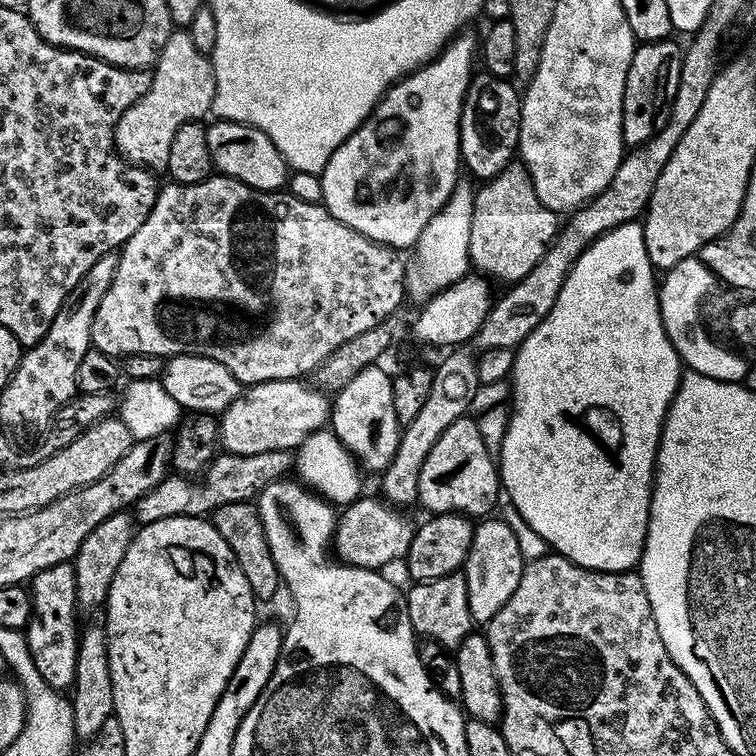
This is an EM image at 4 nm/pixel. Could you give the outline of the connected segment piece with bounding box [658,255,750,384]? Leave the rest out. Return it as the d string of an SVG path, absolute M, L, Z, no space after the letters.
M699 255L682 258L682 262L678 262L678 266L667 269L663 273L658 284L662 326L685 369L698 374L706 374L706 378L718 378L718 382L738 384L743 381L744 375L748 372L749 361L739 351L737 351L738 353L731 352L730 349L715 344L708 337L708 332L704 329L703 322L700 321L700 307L703 306L704 299L716 287L718 287L716 275L700 261Z

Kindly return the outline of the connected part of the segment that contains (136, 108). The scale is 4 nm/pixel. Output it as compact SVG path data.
M174 30L170 38L166 38L166 46L162 46L162 54L156 59L151 74L150 90L118 118L114 138L116 151L129 164L164 170L170 162L170 142L174 142L178 126L203 121L203 116L212 112L216 83L209 53L198 50L186 30Z

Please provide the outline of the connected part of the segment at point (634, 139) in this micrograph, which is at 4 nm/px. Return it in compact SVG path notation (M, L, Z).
M675 39L659 40L653 44L640 44L632 55L630 70L626 74L626 90L622 98L622 134L628 146L645 144L670 118L670 110L674 106L674 94L678 94L678 78L682 74L682 58L684 48L675 44Z

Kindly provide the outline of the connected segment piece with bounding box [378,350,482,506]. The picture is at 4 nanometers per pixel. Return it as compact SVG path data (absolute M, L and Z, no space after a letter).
M452 350L440 365L435 365L432 381L430 382L430 395L426 398L422 410L414 417L414 422L403 425L398 450L390 462L390 466L379 475L380 488L383 499L393 506L415 505L420 499L418 494L418 474L422 474L422 462L426 462L426 454L434 450L434 442L442 438L442 430L458 418L469 415L474 394L482 387L480 375L476 369L478 360L475 355L464 352L468 350Z

